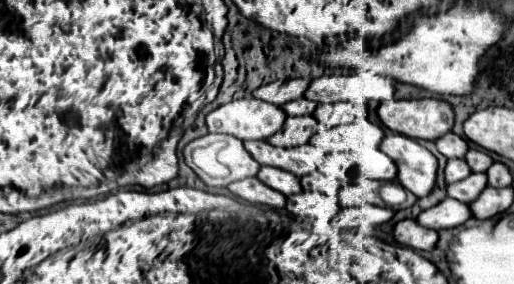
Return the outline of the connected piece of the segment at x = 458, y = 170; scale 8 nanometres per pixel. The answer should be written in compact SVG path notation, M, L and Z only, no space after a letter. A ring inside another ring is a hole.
M449 160L447 166L445 166L445 182L447 184L453 184L453 182L459 182L463 178L467 178L471 174L469 166L465 166L465 160Z

